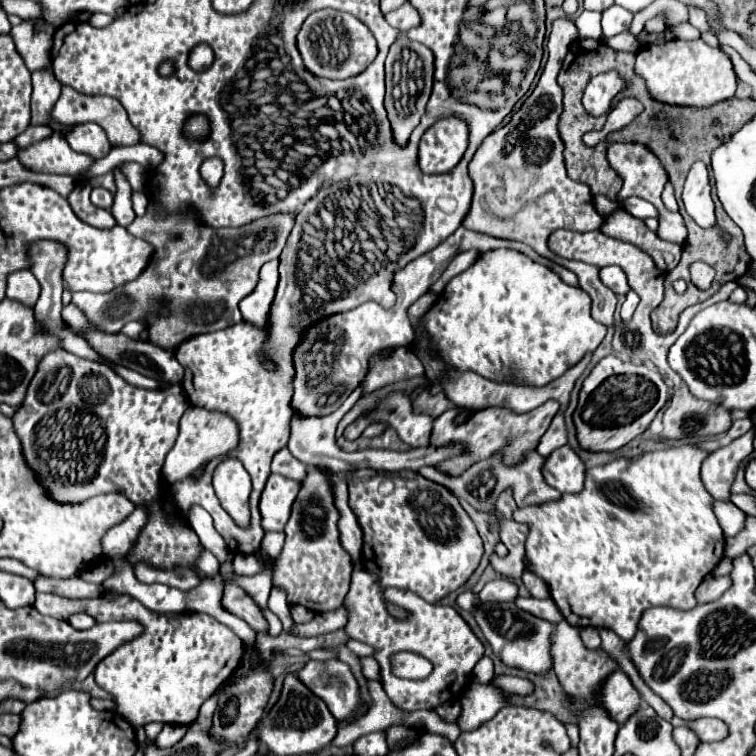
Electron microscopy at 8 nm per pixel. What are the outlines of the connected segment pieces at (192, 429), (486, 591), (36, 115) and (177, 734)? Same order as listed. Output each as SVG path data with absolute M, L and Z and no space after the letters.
M189 406L185 410L185 416L181 416L177 440L169 450L169 456L165 456L165 480L183 480L201 466L201 458L207 462L213 456L227 454L231 448L237 446L237 442L239 442L237 424L227 414Z
M499 578L485 584L485 588L479 592L479 598L483 602L509 602L517 598L517 584L511 580Z
M51 68L33 72L33 96L31 96L31 124L49 124L49 110L59 100L61 84Z
M165 724L163 730L159 732L159 736L155 738L155 742L159 748L169 748L185 736L185 730L187 730L187 726L181 726L181 724Z

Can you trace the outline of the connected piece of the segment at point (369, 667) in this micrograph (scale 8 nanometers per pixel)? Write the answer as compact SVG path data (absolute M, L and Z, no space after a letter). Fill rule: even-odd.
M361 658L361 666L363 666L363 674L365 674L369 680L381 682L381 676L379 676L379 664L377 664L375 658Z

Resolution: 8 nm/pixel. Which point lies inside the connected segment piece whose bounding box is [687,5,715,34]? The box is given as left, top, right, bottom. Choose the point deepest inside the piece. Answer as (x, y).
(697, 17)

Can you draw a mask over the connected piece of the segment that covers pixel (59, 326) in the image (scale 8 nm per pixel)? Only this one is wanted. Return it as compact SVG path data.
M37 242L33 244L33 250L31 250L31 258L33 258L33 266L31 266L31 272L37 276L37 280L41 282L41 296L37 300L37 304L33 306L33 312L35 312L35 320L37 324L41 324L41 328L45 332L49 332L51 336L57 336L57 340L61 340L61 348L65 348L67 352L73 352L81 358L87 358L87 360L95 360L95 362L103 362L103 358L79 336L73 336L73 332L69 328L65 328L63 320L61 320L61 292L63 292L63 280L61 280L61 270L65 266L65 260L67 260L67 250L61 246L61 244L55 244L55 242Z

